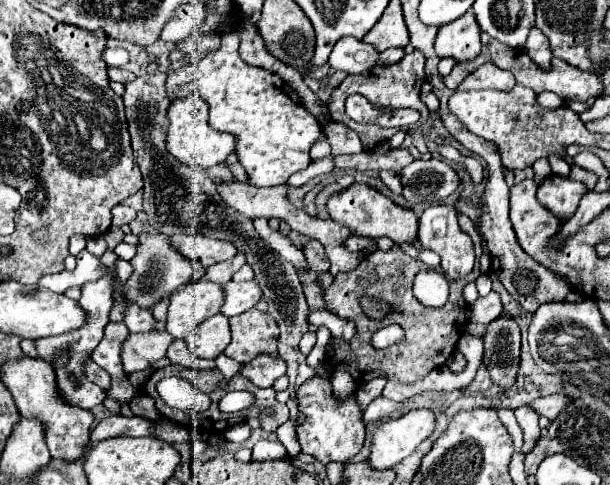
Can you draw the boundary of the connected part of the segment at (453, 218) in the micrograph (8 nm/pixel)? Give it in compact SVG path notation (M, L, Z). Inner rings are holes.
M438 204L438 206L428 206L422 216L420 216L420 228L418 228L418 240L426 250L436 252L442 258L442 270L450 280L464 278L466 274L472 272L474 266L474 250L472 250L472 240L468 234L464 234L458 226L458 210L454 206Z

